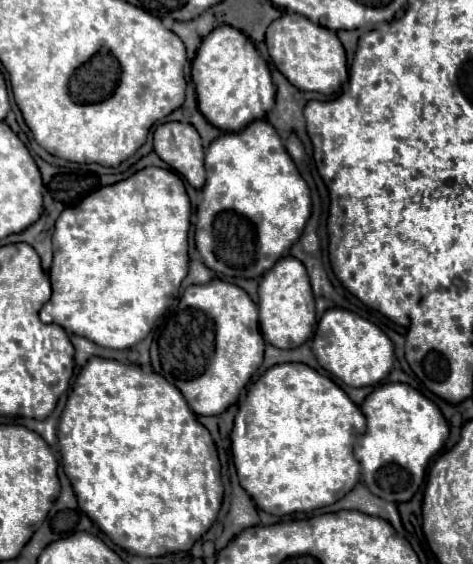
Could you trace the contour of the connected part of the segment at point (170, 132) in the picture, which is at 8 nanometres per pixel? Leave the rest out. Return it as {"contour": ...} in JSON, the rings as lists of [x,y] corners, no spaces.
{"contour":[[[159,124],[153,134],[153,146],[159,158],[165,160],[175,172],[185,176],[193,188],[201,188],[205,184],[203,144],[193,124]]]}

